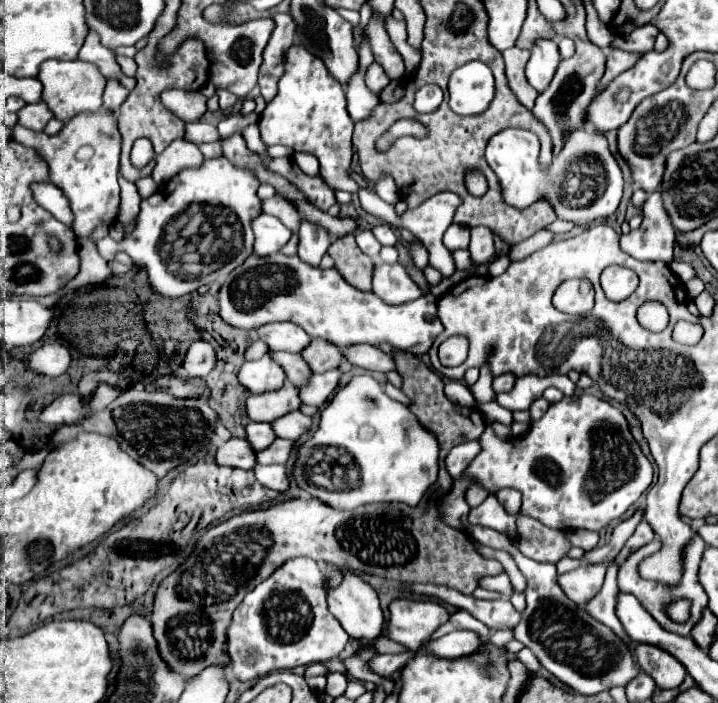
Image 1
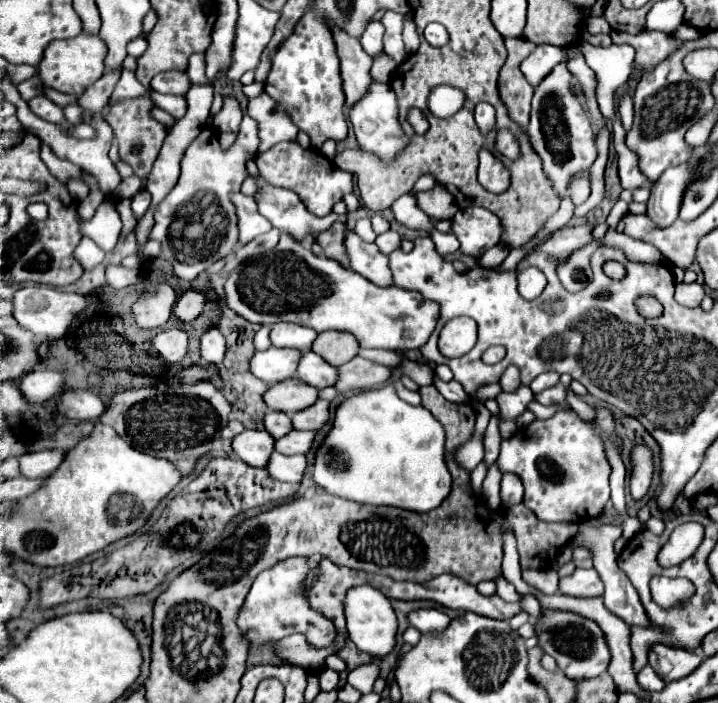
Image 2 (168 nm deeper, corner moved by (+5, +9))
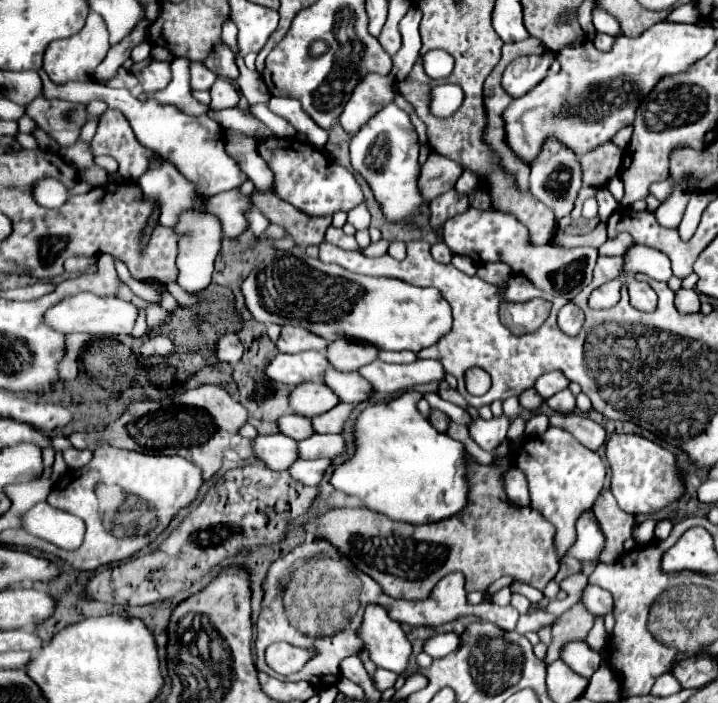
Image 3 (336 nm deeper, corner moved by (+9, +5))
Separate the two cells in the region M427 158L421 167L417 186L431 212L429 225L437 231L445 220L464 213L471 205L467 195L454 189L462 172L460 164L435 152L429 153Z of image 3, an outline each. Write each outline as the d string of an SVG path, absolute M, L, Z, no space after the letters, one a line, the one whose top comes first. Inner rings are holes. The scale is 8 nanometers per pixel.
M435 152L429 153L427 158L428 160L421 167L417 182L420 196L425 201L426 206L435 197L451 191L462 172L459 163Z
M454 188L451 191L435 197L429 205L431 212L429 225L432 230L439 230L443 227L445 220L451 219L454 215L464 213L471 207L468 196L459 193Z

